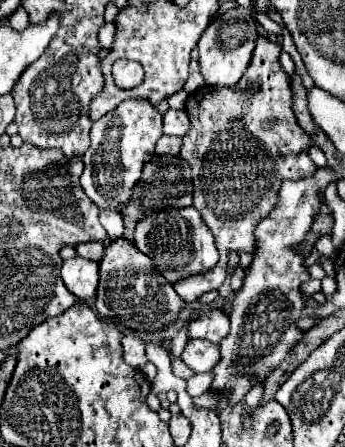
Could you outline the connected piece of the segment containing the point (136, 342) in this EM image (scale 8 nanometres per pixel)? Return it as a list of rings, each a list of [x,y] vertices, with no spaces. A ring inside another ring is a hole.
[[[129,333],[123,337],[123,359],[125,363],[133,365],[133,369],[143,369],[147,363],[145,343],[135,333]]]

